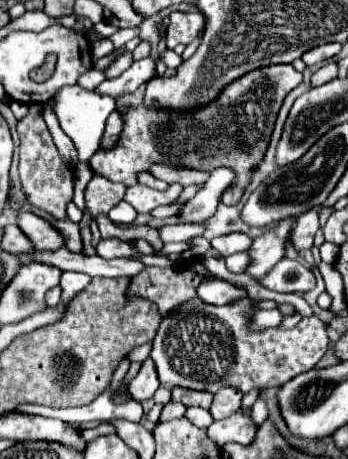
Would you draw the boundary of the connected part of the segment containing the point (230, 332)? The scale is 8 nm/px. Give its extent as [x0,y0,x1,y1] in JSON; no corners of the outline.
[150,296,328,394]

